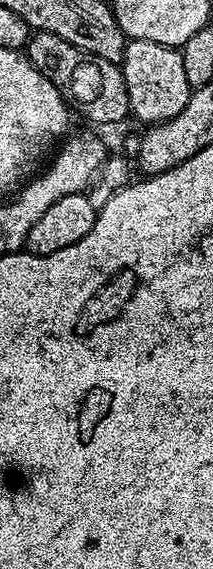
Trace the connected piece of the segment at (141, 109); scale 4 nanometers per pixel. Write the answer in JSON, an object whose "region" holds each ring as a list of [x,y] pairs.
{"region":[[[127,39],[120,67],[128,90],[130,116],[138,119],[142,126],[162,124],[184,110],[192,89],[184,75],[184,58],[179,49],[160,42]]]}

